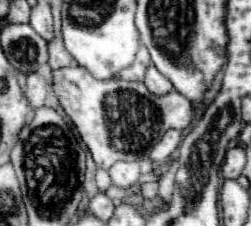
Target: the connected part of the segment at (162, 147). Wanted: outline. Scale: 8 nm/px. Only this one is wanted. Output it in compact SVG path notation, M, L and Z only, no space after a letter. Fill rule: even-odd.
M168 129L168 131L164 133L164 137L162 137L162 139L154 145L154 149L150 151L150 159L152 159L152 161L158 161L158 163L168 161L168 159L176 153L180 141L182 141L182 131L178 131L178 129Z

